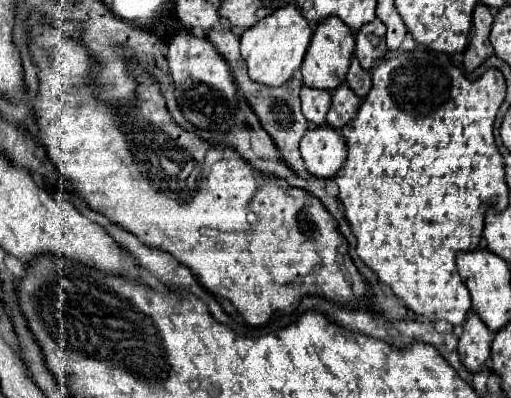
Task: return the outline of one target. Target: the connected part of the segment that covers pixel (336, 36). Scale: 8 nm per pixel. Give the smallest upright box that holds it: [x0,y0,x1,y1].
[301,17,353,91]

